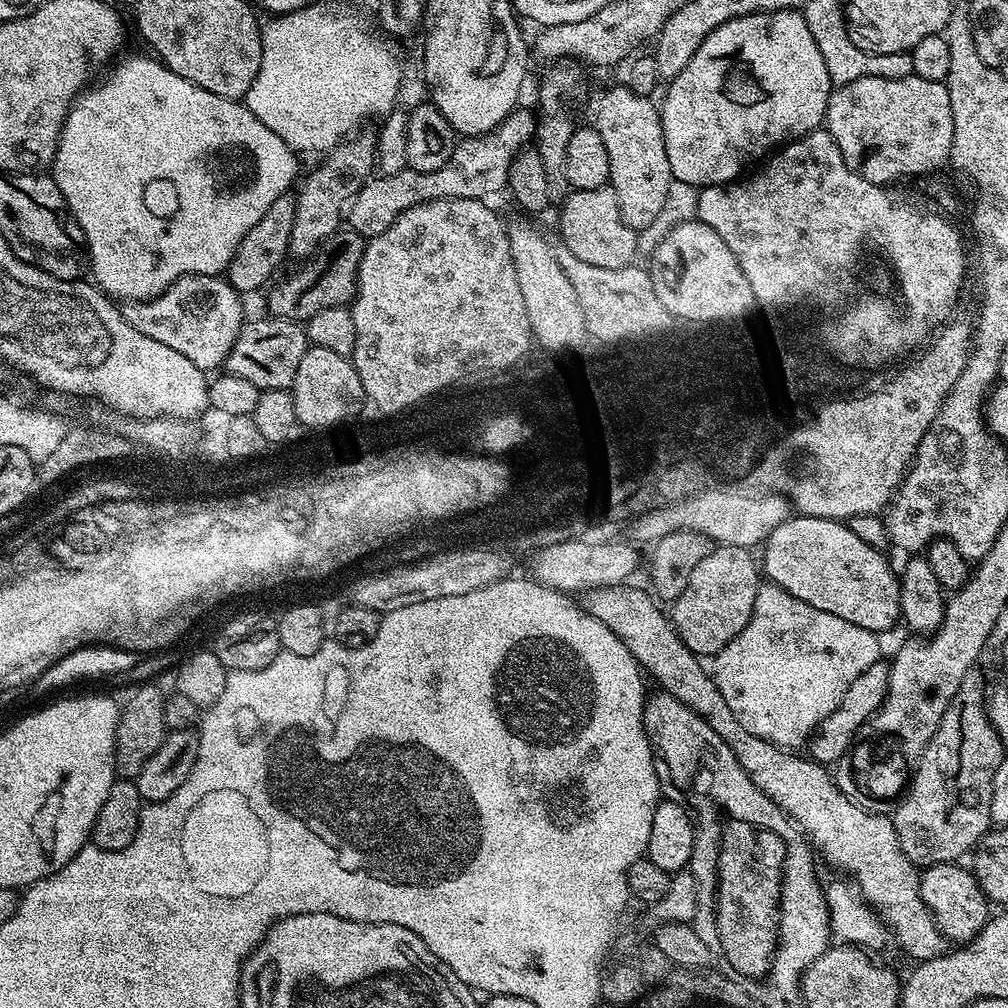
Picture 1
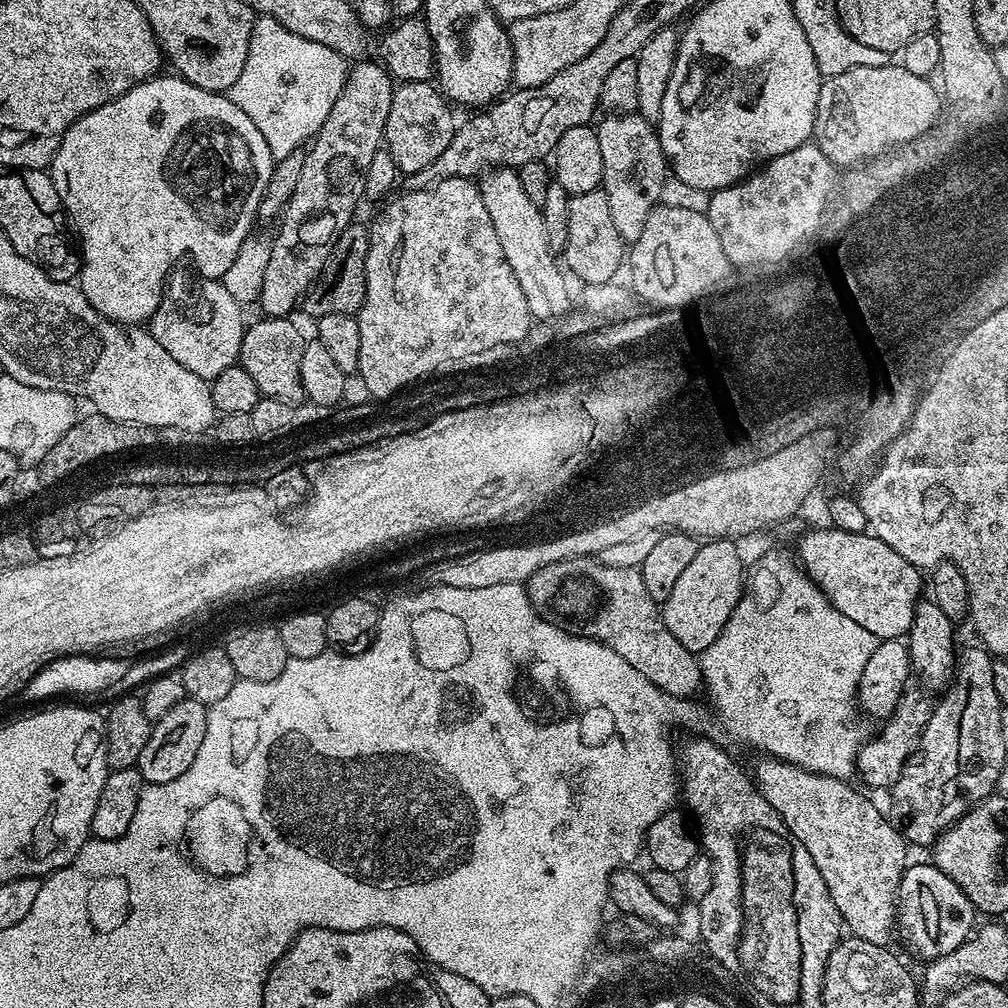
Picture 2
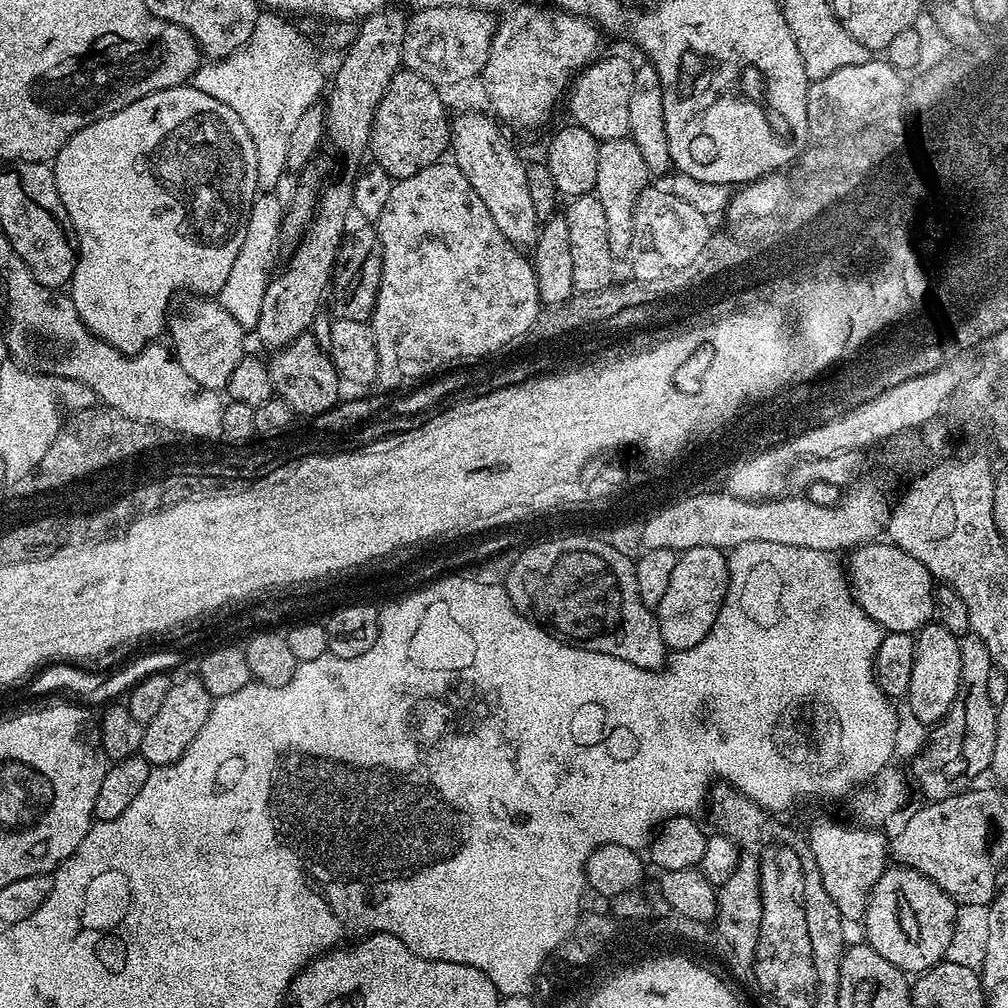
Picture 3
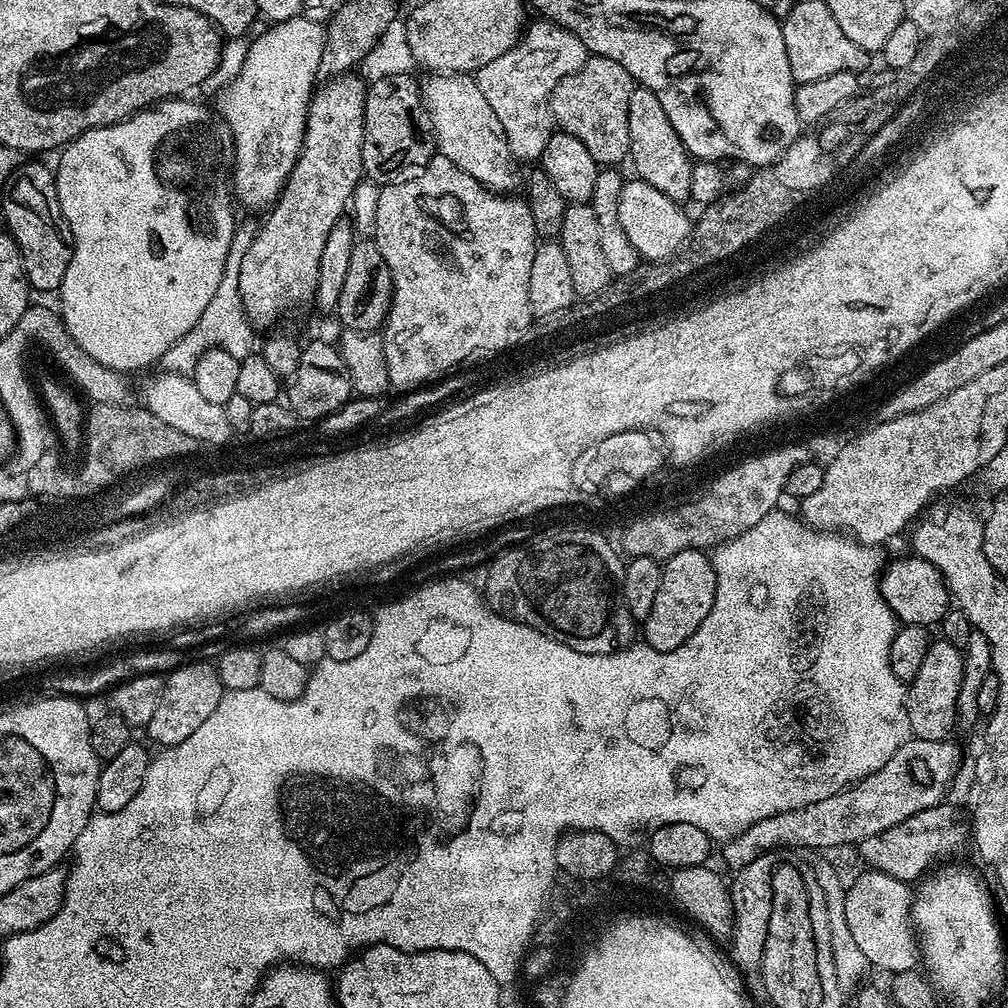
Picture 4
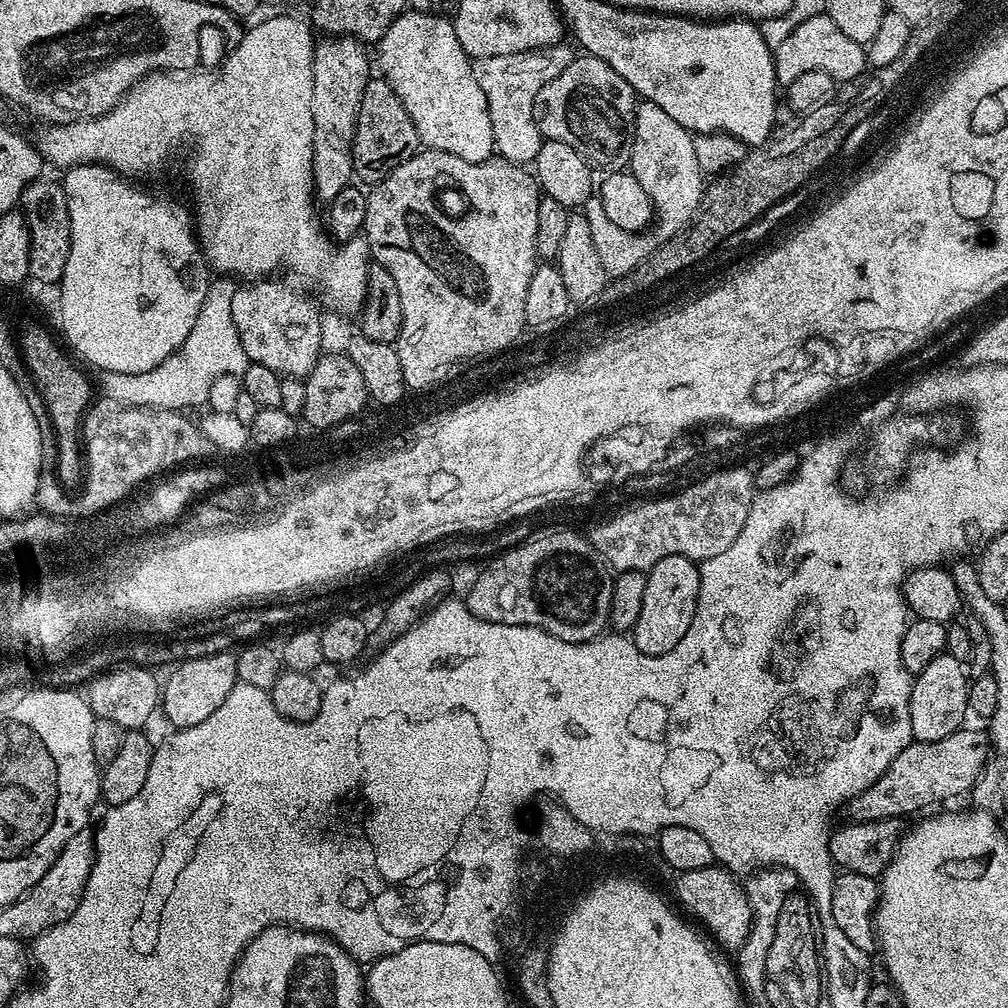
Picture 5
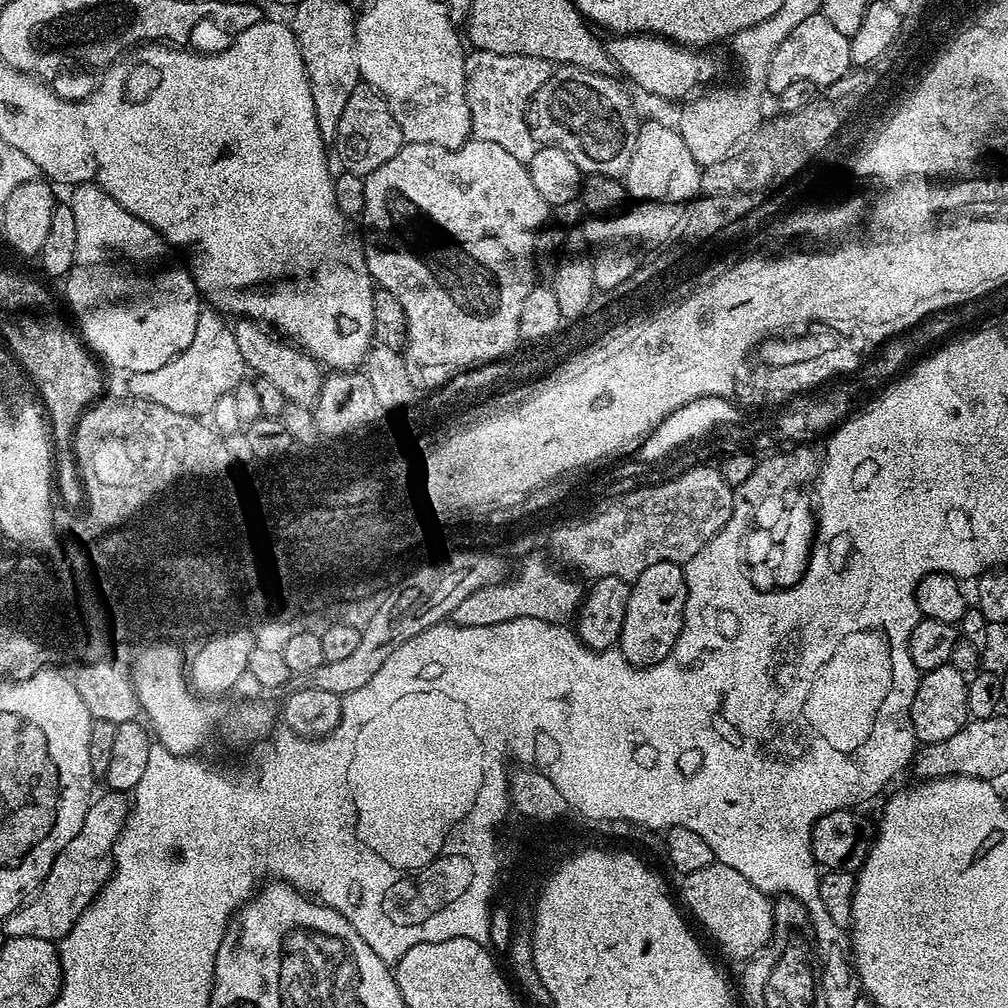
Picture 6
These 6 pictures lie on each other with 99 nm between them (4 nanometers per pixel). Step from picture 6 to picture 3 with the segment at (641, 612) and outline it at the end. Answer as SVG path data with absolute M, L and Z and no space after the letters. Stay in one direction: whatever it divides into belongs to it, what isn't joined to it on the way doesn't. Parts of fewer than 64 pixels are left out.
M694 546L677 555L674 574L670 574L670 586L666 586L662 602L654 609L664 644L669 650L685 652L690 650L690 646L698 646L698 642L710 634L718 618L718 610L722 610L727 589L728 557L721 549Z

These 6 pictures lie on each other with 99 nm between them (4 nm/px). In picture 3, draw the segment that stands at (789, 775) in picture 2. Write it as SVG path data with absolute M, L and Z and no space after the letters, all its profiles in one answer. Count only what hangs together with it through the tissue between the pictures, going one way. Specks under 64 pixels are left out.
M820 816L806 831L808 849L812 852L814 862L818 866L818 874L822 878L822 886L826 886L826 894L830 894L830 902L840 911L845 921L863 921L864 911L868 905L870 894L882 878L885 868L890 864L890 844L884 840L883 831L872 826L851 826L847 828L828 816Z

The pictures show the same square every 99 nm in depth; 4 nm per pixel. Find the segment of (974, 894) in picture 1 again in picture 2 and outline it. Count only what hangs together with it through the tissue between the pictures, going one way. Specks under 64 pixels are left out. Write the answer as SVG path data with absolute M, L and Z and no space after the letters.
M912 862L905 868L896 891L896 922L899 935L904 935L905 942L921 956L921 961L937 960L958 950L973 935L976 919L976 908L962 894L962 886L954 878L946 878L935 864Z

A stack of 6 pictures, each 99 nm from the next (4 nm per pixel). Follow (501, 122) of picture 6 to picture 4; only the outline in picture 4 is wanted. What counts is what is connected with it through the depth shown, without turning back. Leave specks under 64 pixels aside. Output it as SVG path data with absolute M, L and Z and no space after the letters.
M536 18L533 24L531 21L527 25L526 31L513 48L506 50L506 54L498 54L494 62L486 62L486 66L482 66L480 71L475 73L476 85L482 90L486 102L490 102L494 114L498 117L498 122L502 122L502 130L506 134L506 146L510 146L513 160L539 161L540 155L546 150L546 142L550 142L554 131L550 107L554 86L558 86L562 78L578 71L588 61L589 55L586 46L582 46L582 42L570 30L549 20Z

